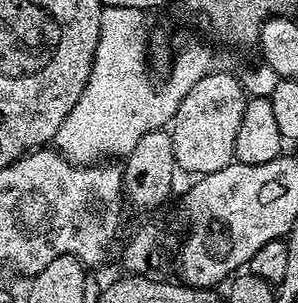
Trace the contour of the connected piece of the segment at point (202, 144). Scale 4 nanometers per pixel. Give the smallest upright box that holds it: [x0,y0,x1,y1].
[169,69,248,177]

